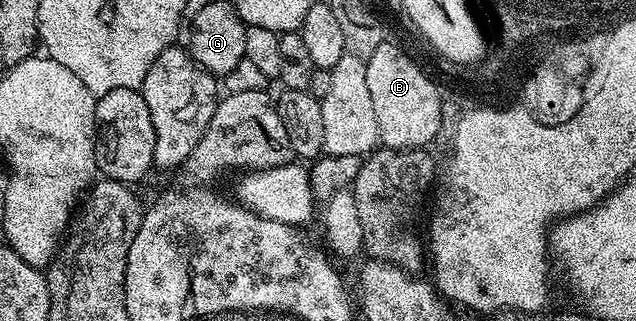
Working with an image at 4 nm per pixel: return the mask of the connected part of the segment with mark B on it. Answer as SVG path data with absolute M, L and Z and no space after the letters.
M385 39L365 60L367 90L370 91L374 114L377 119L379 144L386 149L422 149L431 146L431 141L439 135L444 125L442 107L445 102L440 98L440 89L423 73L421 66L414 59L406 59L403 48L399 44L391 45L391 40Z

